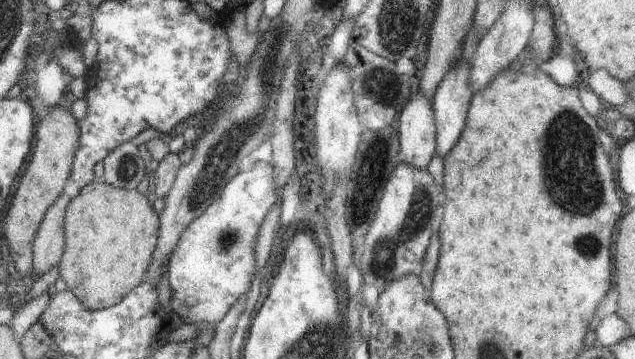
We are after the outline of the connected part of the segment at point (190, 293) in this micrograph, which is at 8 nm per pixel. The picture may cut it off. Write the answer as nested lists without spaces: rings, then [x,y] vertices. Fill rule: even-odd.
[[[258,161],[250,171],[240,172],[230,179],[221,196],[182,232],[168,262],[168,281],[172,290],[170,307],[183,322],[206,321],[215,325],[234,308],[241,295],[248,293],[256,273],[255,247],[260,224],[268,210],[276,204],[280,206],[280,202],[275,190],[275,168],[269,162]]]

